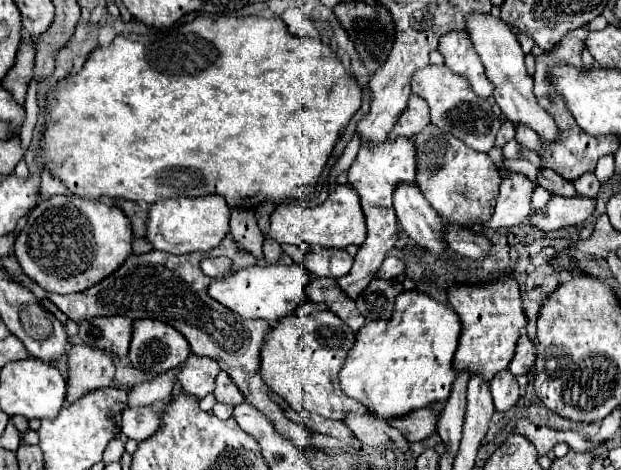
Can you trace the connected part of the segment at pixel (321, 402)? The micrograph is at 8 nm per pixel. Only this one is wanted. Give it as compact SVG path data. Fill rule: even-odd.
M328 309L312 311L310 315L290 313L290 317L276 321L270 327L270 333L266 333L266 341L260 351L262 381L270 391L286 399L296 411L304 409L326 419L342 419L348 411L368 413L362 403L346 397L338 383L338 371L344 365L352 345L352 329Z

